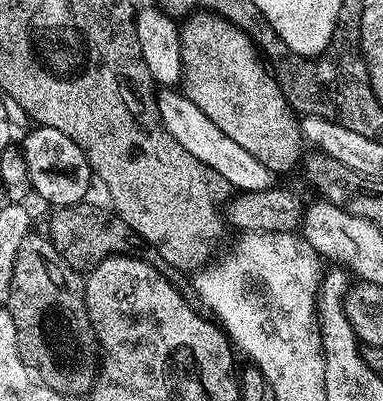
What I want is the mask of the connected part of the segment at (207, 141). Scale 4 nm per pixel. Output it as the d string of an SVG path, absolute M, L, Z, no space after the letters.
M161 87L156 90L155 96L161 126L173 136L175 143L191 151L191 155L195 155L199 163L211 167L211 171L219 171L219 175L223 175L223 179L227 179L227 183L231 183L234 190L242 194L263 192L274 184L275 175L263 167L253 155L243 151L239 143L227 139L227 135L223 135L223 131L219 131L219 127L215 127L215 123L211 123L211 119L207 119L207 115L203 115L203 111L199 111L199 107L195 107L195 103L191 103L191 99L184 92L173 87Z

